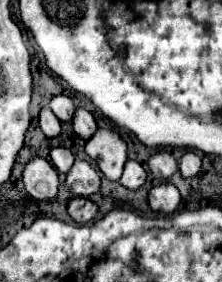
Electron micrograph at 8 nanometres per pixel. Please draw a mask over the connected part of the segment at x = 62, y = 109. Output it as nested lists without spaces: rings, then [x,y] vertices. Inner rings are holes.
[[[58,93],[50,99],[50,109],[54,111],[54,115],[62,121],[62,123],[68,123],[70,117],[72,117],[72,111],[74,111],[74,101],[64,95],[64,93]]]

